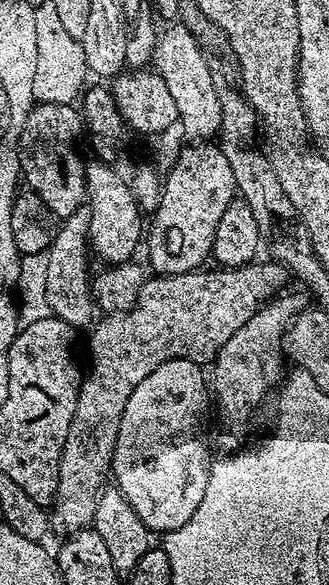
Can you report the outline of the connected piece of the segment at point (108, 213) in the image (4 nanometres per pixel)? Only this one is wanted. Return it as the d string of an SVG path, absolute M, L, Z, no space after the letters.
M98 159L85 161L85 196L89 211L89 240L94 254L102 257L102 262L118 265L134 260L133 252L143 241L143 210L137 205L133 186L116 173L112 164Z

